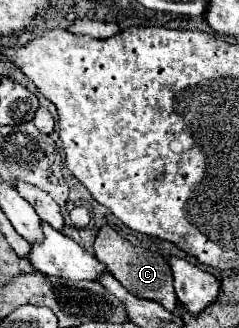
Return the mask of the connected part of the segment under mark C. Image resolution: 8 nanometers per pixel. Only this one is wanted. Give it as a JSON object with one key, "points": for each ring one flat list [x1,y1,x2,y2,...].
{"points":[[102,225,98,235,96,235,96,241,94,241,94,255,98,257,98,261,102,261,106,265,106,269,130,293,134,293,142,299,158,301,166,311,176,309,176,293,174,293,174,285,172,285,172,271,170,271,170,265,166,263,166,259,160,253,150,251,146,247,136,247,130,241,126,241,124,237,120,237,110,225]]}

